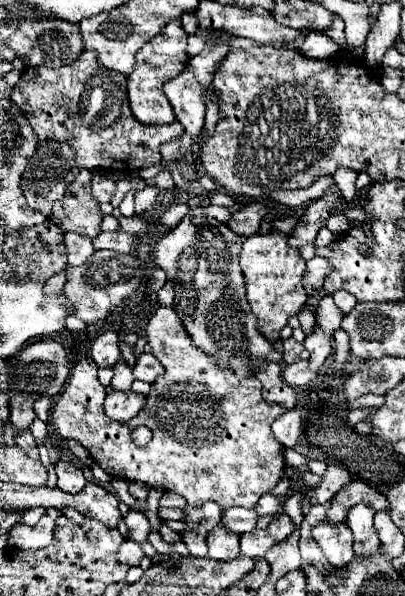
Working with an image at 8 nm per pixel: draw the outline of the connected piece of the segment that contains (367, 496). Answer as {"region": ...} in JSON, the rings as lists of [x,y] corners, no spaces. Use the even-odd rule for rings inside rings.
{"region":[[[353,480],[349,484],[345,484],[335,496],[333,500],[329,502],[329,510],[327,510],[327,518],[331,522],[343,522],[347,518],[347,512],[359,504],[359,502],[365,502],[369,504],[371,508],[375,510],[387,510],[389,504],[387,504],[387,498],[383,494],[379,494],[377,490],[373,490],[371,486],[367,486],[365,482],[361,480]]]}

